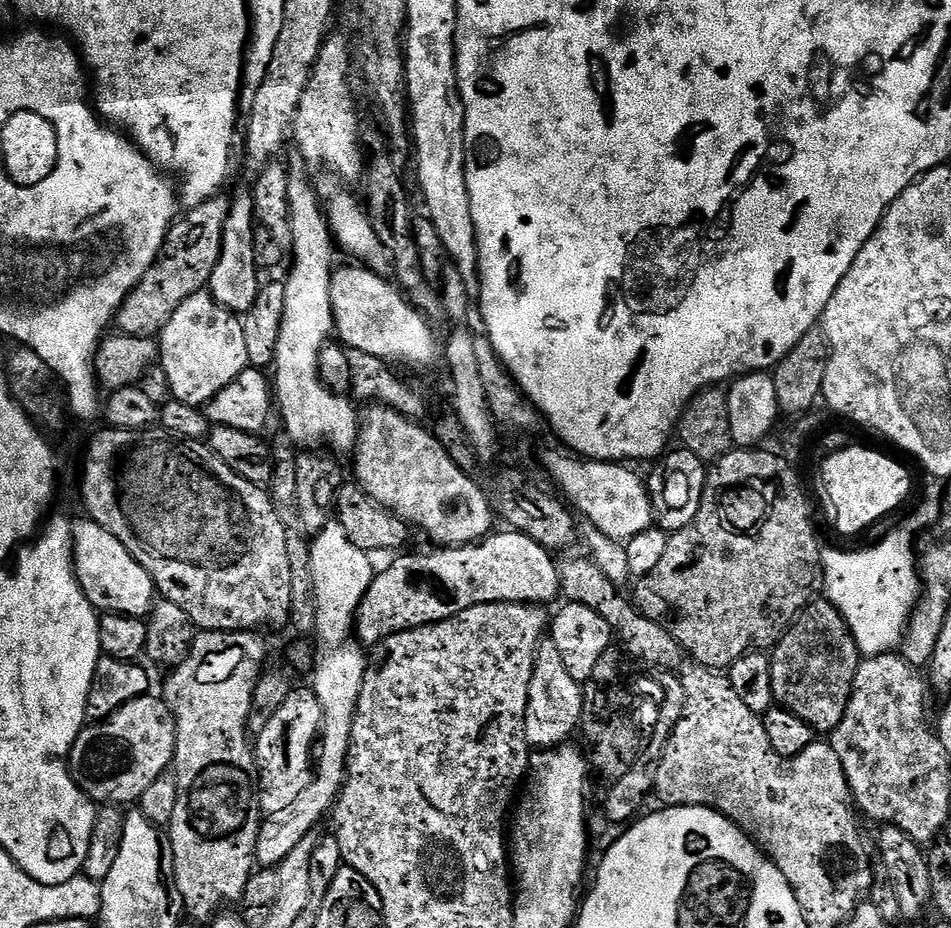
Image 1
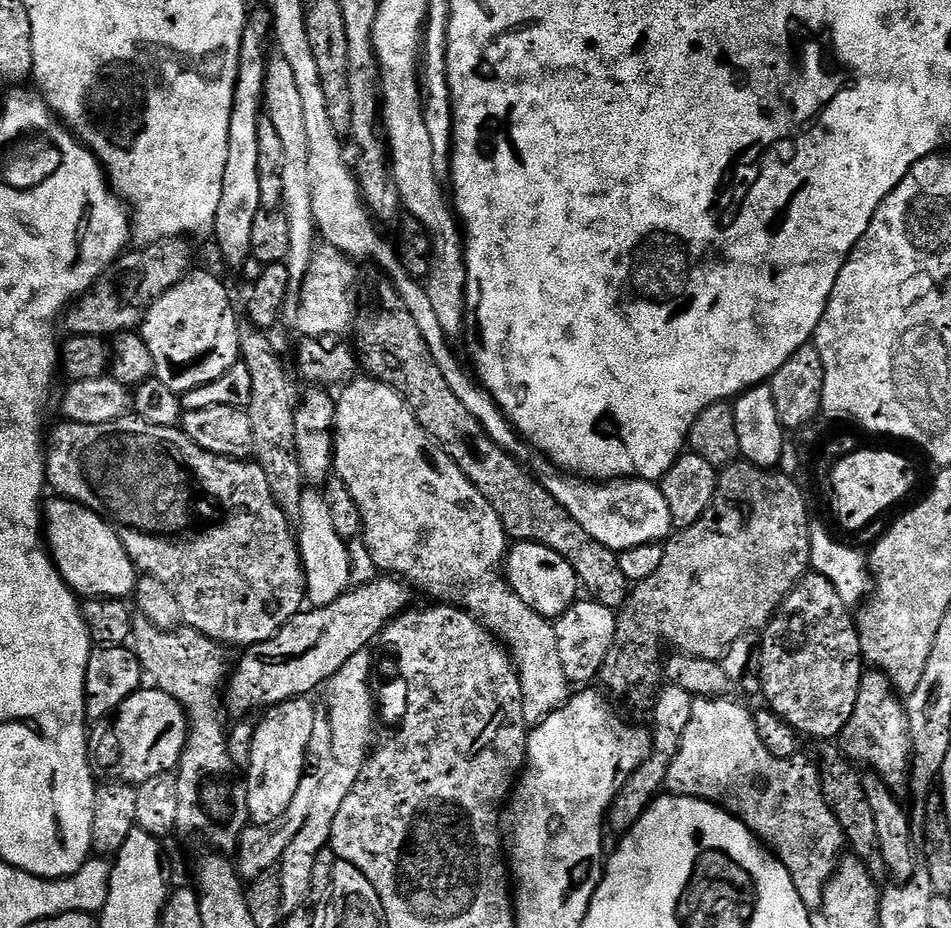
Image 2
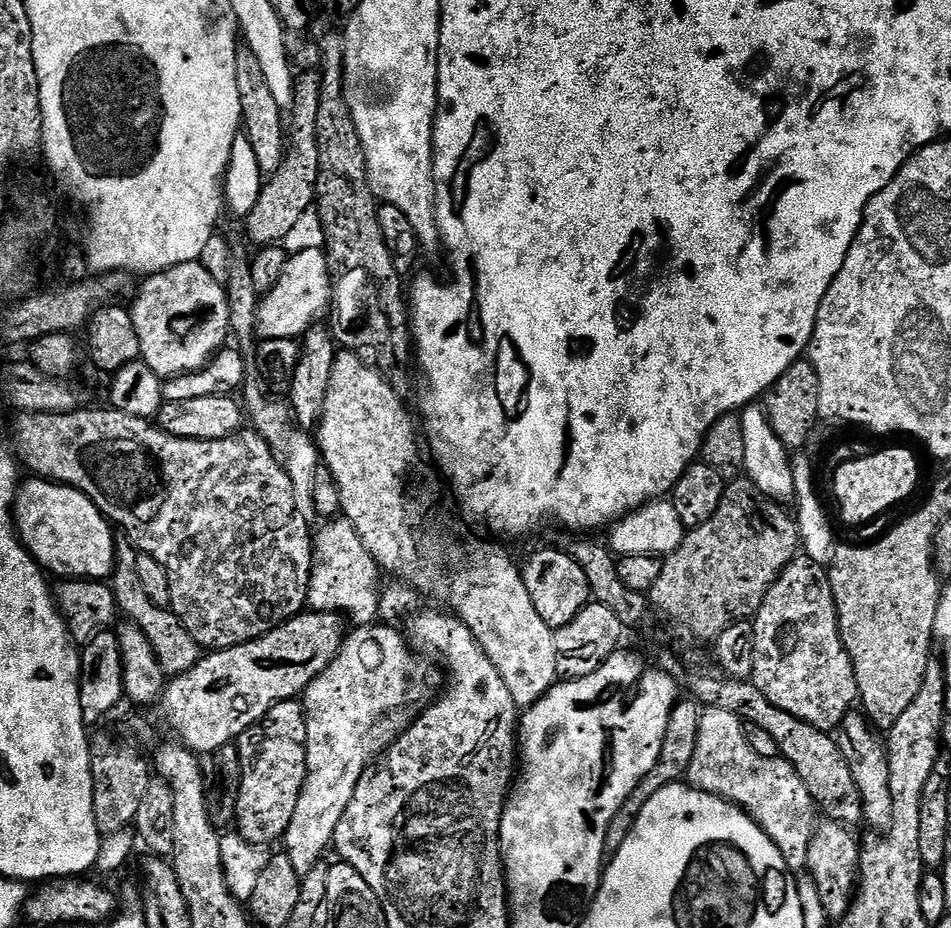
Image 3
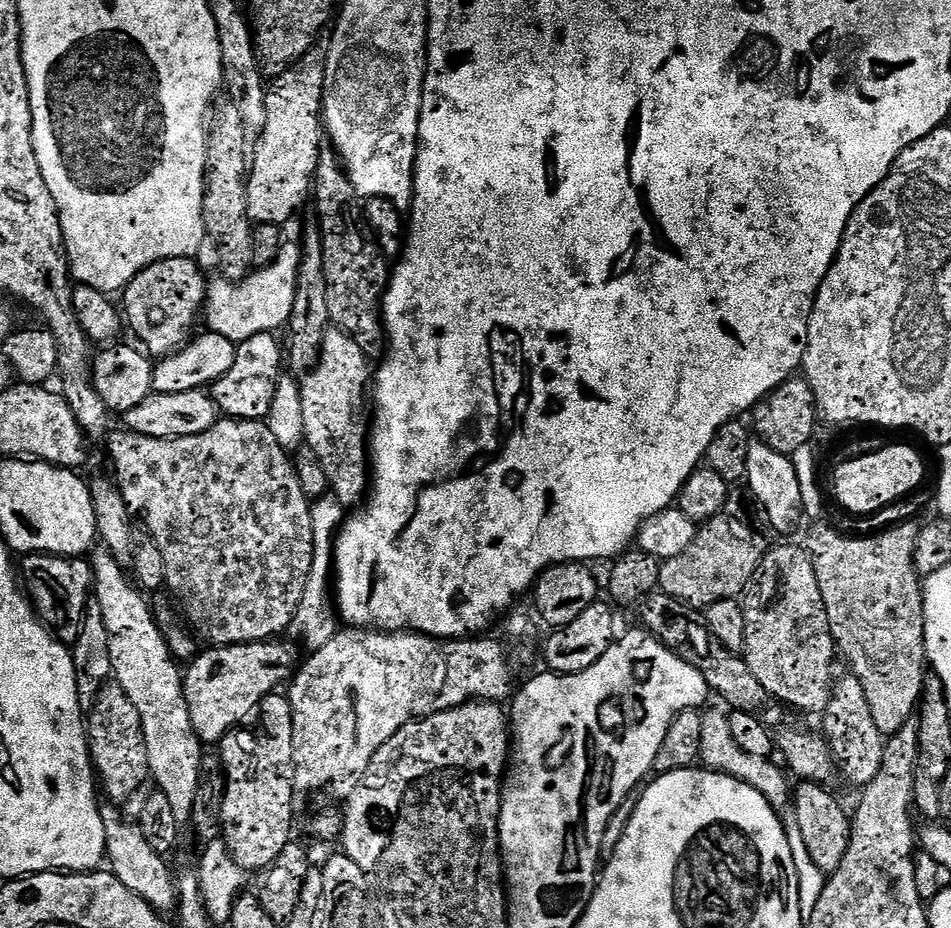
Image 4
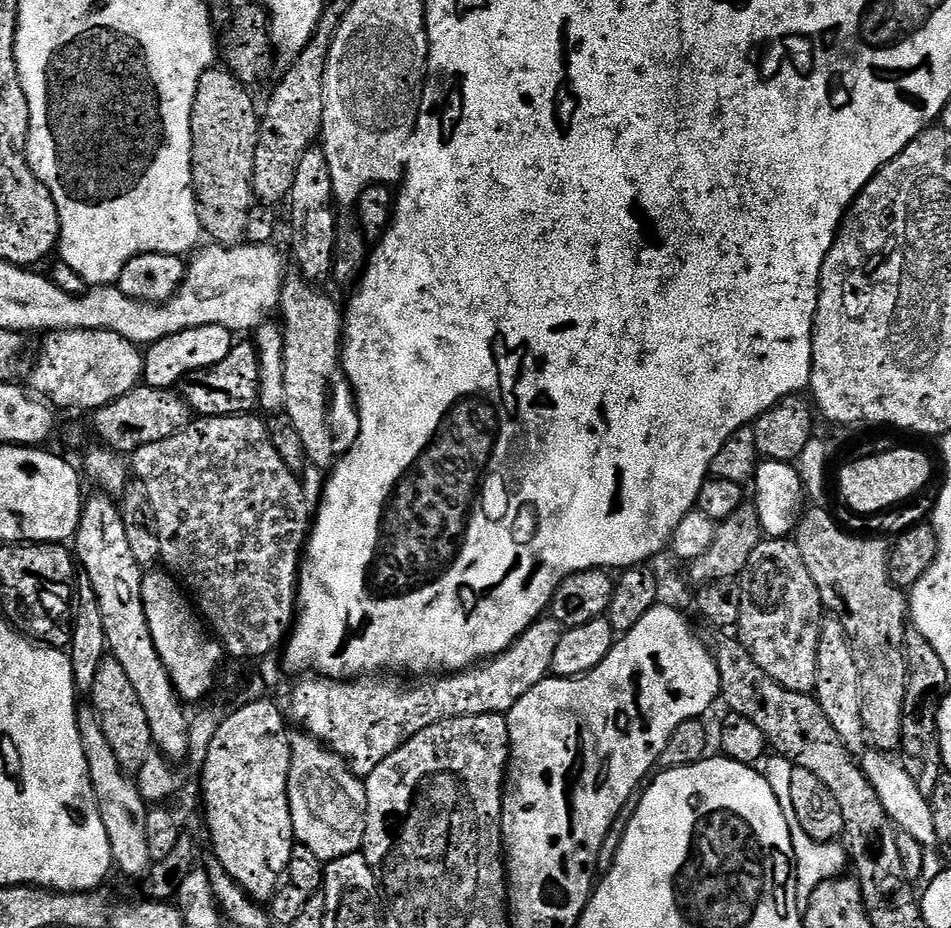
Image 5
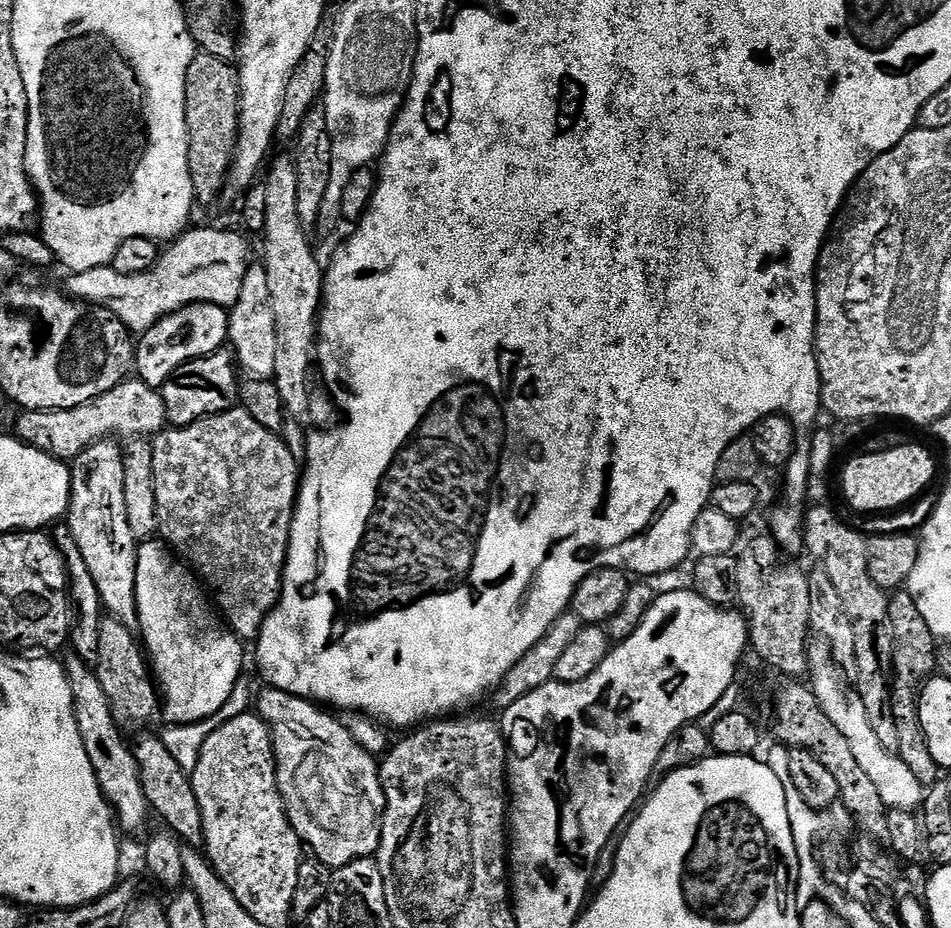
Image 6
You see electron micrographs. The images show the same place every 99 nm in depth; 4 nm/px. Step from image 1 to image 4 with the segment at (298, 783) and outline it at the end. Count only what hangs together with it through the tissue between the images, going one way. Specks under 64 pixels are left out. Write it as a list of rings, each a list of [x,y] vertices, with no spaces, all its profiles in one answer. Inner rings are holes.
[[[273,694],[266,697],[260,704],[258,709],[258,717],[260,716],[260,725],[253,732],[244,732],[245,730],[236,730],[224,737],[218,745],[218,755],[224,766],[224,777],[228,780],[226,786],[226,798],[224,799],[224,809],[222,810],[222,818],[224,819],[223,841],[228,846],[228,853],[240,863],[245,873],[256,874],[261,870],[272,865],[278,858],[278,854],[282,854],[282,850],[293,839],[292,836],[292,800],[294,801],[294,789],[292,787],[292,779],[296,771],[294,770],[294,746],[292,739],[294,738],[294,730],[292,729],[292,707],[288,701],[287,695]]]

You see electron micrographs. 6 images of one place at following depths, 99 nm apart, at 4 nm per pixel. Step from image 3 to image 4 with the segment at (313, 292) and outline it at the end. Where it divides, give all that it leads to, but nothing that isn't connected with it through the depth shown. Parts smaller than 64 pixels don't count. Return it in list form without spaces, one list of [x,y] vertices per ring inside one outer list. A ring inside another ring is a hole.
[[[284,242],[280,253],[267,268],[256,268],[239,282],[223,278],[211,281],[202,309],[202,320],[208,323],[207,331],[222,334],[222,338],[230,338],[237,345],[246,338],[254,338],[254,334],[275,333],[276,328],[283,329],[294,310],[301,255],[299,243]]]

